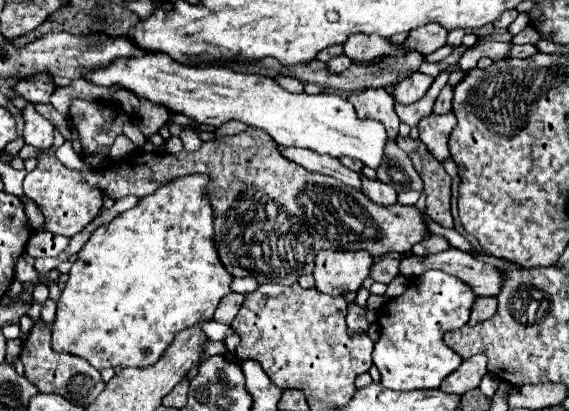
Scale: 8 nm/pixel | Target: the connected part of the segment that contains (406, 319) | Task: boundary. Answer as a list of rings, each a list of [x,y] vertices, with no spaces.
[[[430,270],[410,280],[404,294],[392,298],[378,310],[380,340],[374,344],[372,360],[380,372],[380,380],[392,390],[434,390],[452,374],[462,358],[444,344],[448,330],[462,328],[468,318],[476,296],[462,280],[446,276],[446,272]]]

